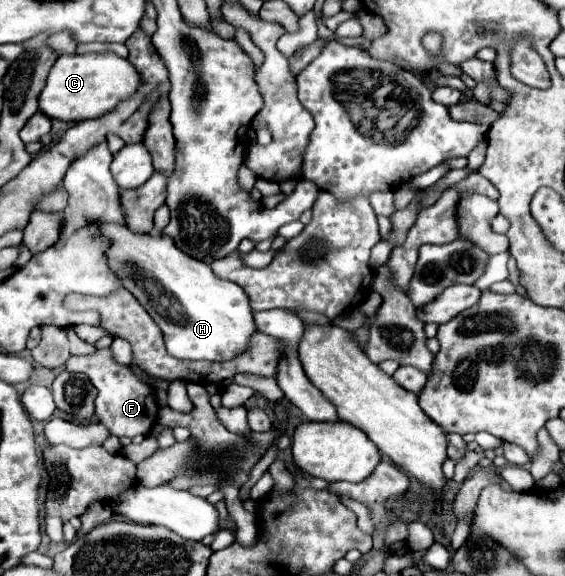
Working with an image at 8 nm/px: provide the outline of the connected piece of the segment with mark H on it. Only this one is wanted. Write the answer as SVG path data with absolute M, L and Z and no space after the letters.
M101 224L99 234L113 242L107 252L109 268L117 272L123 286L137 296L139 304L157 322L173 358L223 362L249 348L257 326L251 300L241 286L217 278L209 264L185 256L165 234L135 234L125 224Z

